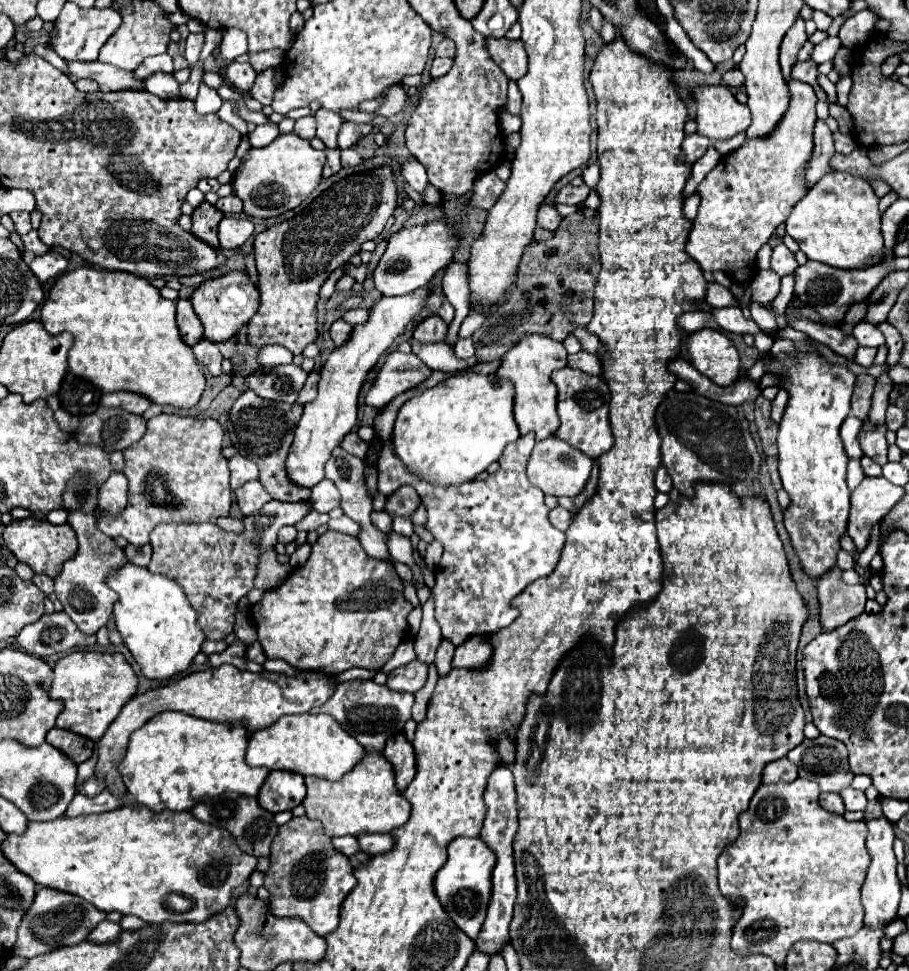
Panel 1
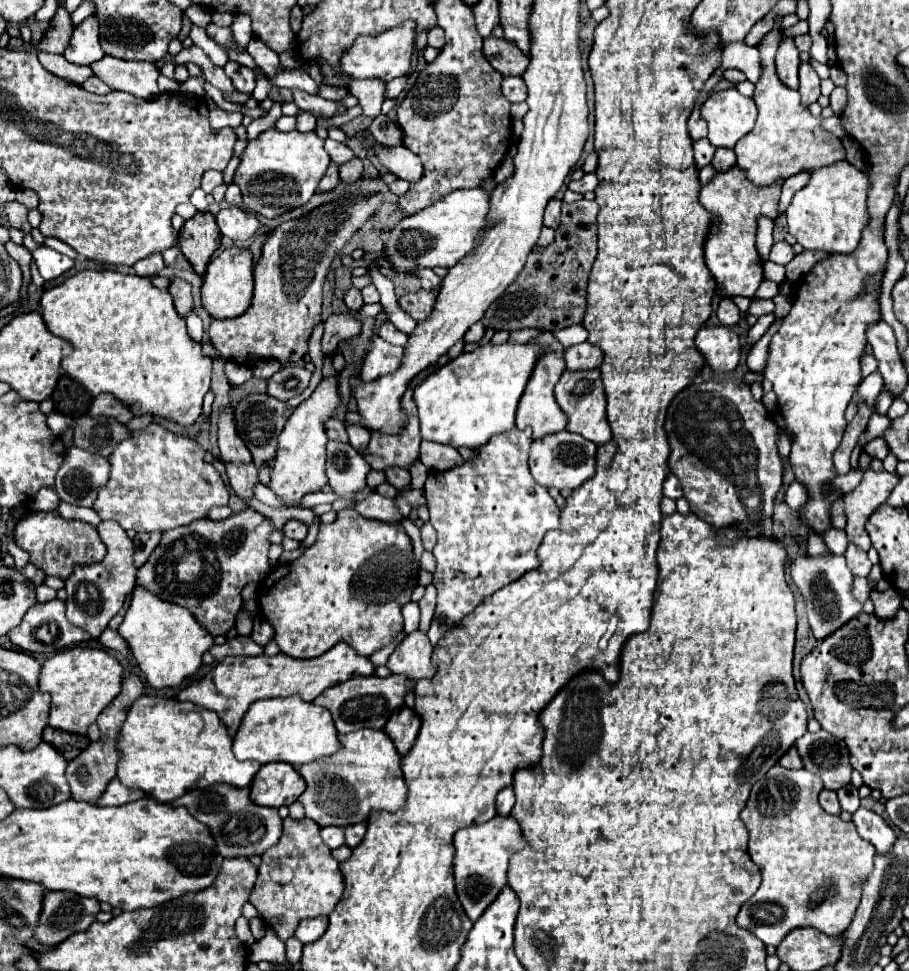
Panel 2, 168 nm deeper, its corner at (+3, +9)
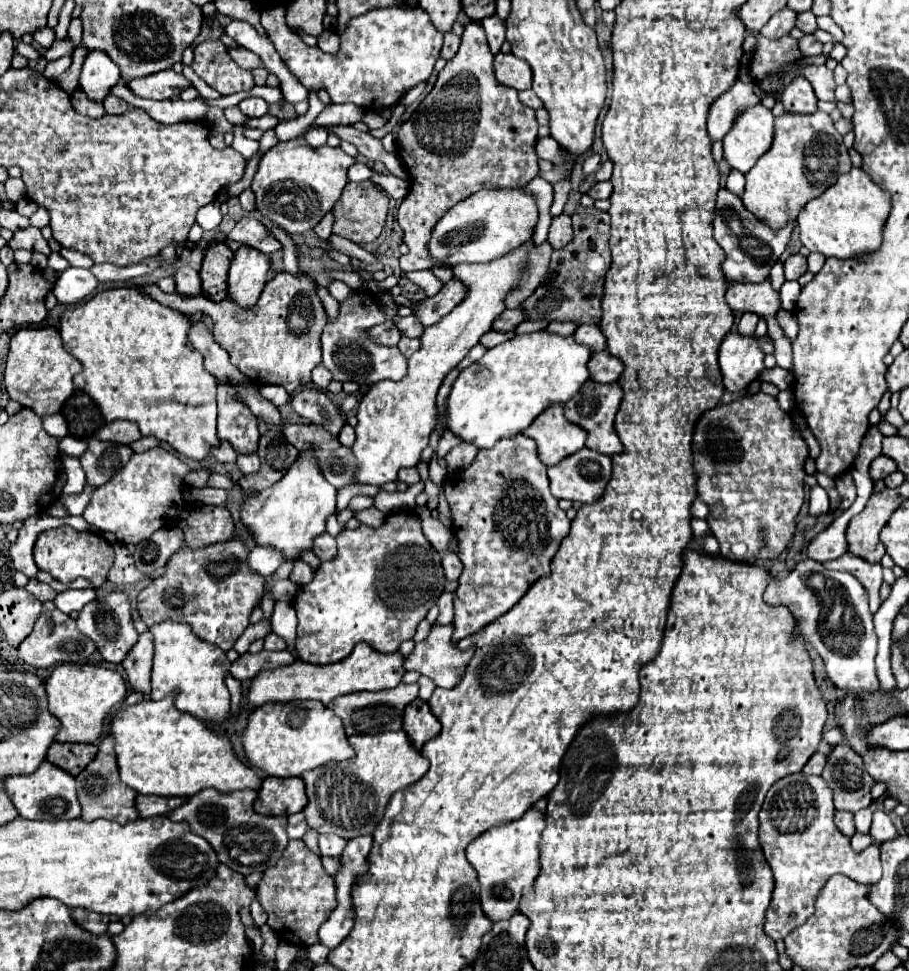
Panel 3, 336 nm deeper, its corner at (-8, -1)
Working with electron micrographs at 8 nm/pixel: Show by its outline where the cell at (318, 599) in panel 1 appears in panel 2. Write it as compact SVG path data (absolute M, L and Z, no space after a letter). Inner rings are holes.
M344 509L338 511L334 523L320 525L316 543L308 547L300 559L272 571L272 579L262 583L258 607L274 627L274 643L290 657L320 657L336 643L348 643L356 653L368 657L402 633L400 609L410 601L412 589L418 585L416 579L418 563L414 561L408 535L398 525L366 519L354 509Z

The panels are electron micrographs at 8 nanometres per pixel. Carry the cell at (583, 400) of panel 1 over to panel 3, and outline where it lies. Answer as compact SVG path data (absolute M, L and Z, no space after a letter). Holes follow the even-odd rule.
M587 381L583 383L583 387L579 389L579 393L569 399L563 407L565 407L565 417L583 427L587 431L587 447L593 451L599 451L603 455L617 455L623 445L613 429L613 421L615 421L615 413L619 409L619 403L623 399L623 389L619 387L619 383L611 383L611 385L603 385L603 383L595 383L595 381Z

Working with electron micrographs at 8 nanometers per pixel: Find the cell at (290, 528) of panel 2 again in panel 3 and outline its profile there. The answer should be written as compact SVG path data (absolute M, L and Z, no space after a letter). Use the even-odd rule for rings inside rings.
M323 533L315 539L315 545L313 545L313 553L321 559L321 561L327 561L327 559L333 559L337 555L337 541L333 535L329 533Z

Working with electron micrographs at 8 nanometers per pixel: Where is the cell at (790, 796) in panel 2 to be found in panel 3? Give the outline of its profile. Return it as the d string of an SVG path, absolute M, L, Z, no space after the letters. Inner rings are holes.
M787 775L779 779L765 797L759 813L759 841L775 875L775 891L765 923L765 933L773 941L785 939L795 927L807 921L813 913L817 893L831 875L841 873L863 885L873 885L881 879L879 847L873 843L863 853L855 853L849 839L835 827L833 815L833 791L827 787L827 781L817 775Z

